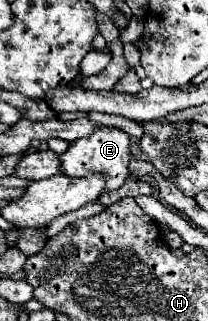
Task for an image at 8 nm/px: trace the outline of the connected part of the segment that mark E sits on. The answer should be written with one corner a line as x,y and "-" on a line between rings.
96,127
90,137
78,139
70,143
68,151
62,153
62,173
70,177
86,177
92,173
104,173
106,175
106,191
118,189
128,177
130,177
130,163
132,149
130,149
130,135
118,127

